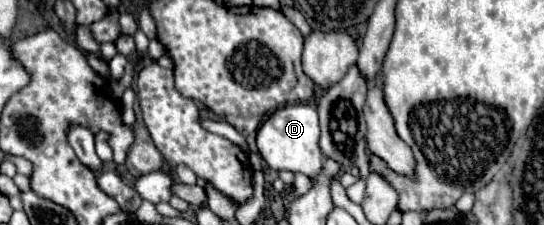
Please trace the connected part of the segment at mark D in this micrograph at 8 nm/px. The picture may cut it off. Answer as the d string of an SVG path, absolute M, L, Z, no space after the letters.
M298 103L298 105L282 107L276 113L272 113L260 127L256 135L256 145L258 145L260 155L268 163L268 167L272 167L274 171L280 171L280 169L288 169L292 173L300 171L308 175L310 179L314 179L324 159L318 139L320 139L320 129L318 129L316 109L308 103Z

